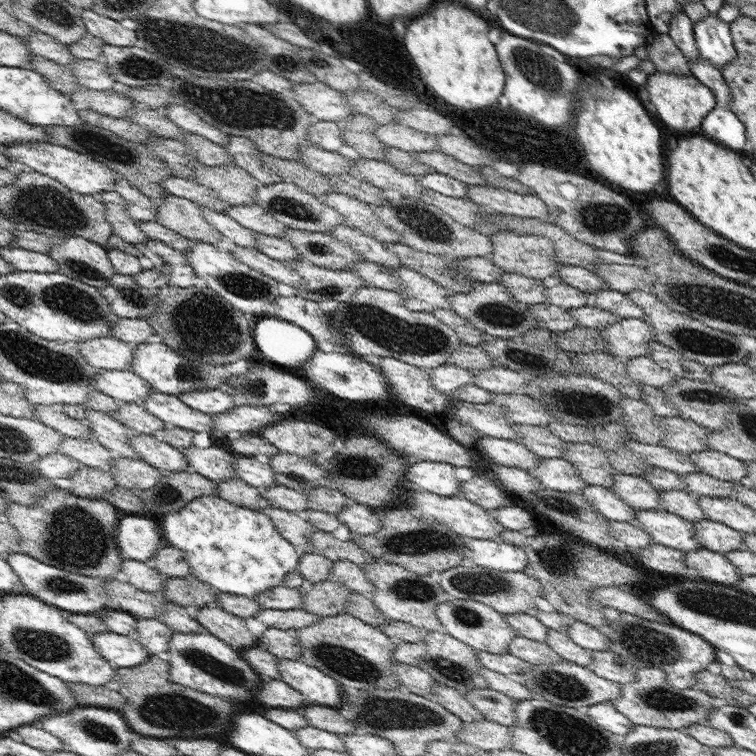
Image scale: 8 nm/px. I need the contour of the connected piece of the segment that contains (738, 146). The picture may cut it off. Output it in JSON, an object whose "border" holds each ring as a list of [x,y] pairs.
{"border":[[[715,106],[701,120],[698,132],[707,140],[714,141],[737,154],[748,154],[744,127],[729,110]]]}

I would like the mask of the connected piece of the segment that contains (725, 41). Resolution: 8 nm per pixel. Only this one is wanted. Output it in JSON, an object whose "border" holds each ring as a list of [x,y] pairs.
{"border":[[[716,14],[692,24],[693,40],[701,60],[720,70],[735,60],[735,48],[731,43],[729,25],[719,20]]]}

